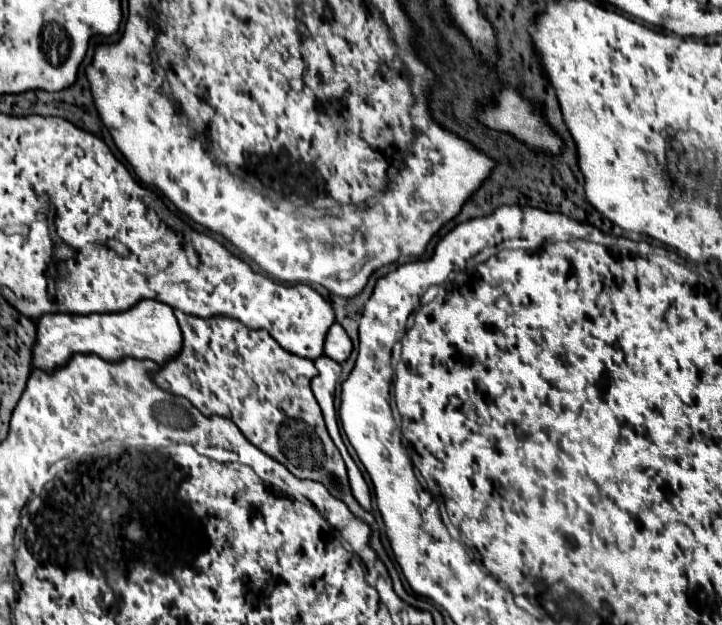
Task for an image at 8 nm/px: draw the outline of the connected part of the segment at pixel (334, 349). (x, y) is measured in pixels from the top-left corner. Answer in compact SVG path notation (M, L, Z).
M334 323L326 335L326 345L324 345L324 355L332 357L336 363L344 363L348 355L352 353L352 341L342 329L342 325Z

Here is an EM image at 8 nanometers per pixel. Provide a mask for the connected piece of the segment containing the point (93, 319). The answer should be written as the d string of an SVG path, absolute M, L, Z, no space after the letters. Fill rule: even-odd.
M144 299L136 307L122 313L98 313L98 315L44 315L36 321L36 345L32 347L32 367L40 371L54 371L62 367L72 353L96 353L106 361L118 361L122 357L152 359L166 363L182 349L182 331L174 317L172 307Z

